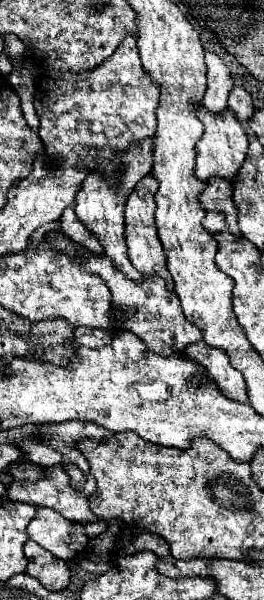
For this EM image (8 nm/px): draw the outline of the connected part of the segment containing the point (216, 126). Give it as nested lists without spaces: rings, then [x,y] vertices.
[[[200,105],[200,107],[194,107],[194,113],[204,125],[204,135],[196,143],[196,171],[194,173],[202,181],[206,181],[210,177],[224,177],[224,179],[232,181],[238,175],[238,169],[242,167],[242,161],[248,153],[248,135],[244,131],[242,123],[238,123],[238,119],[234,117],[234,113],[230,109],[212,113],[204,105]]]

